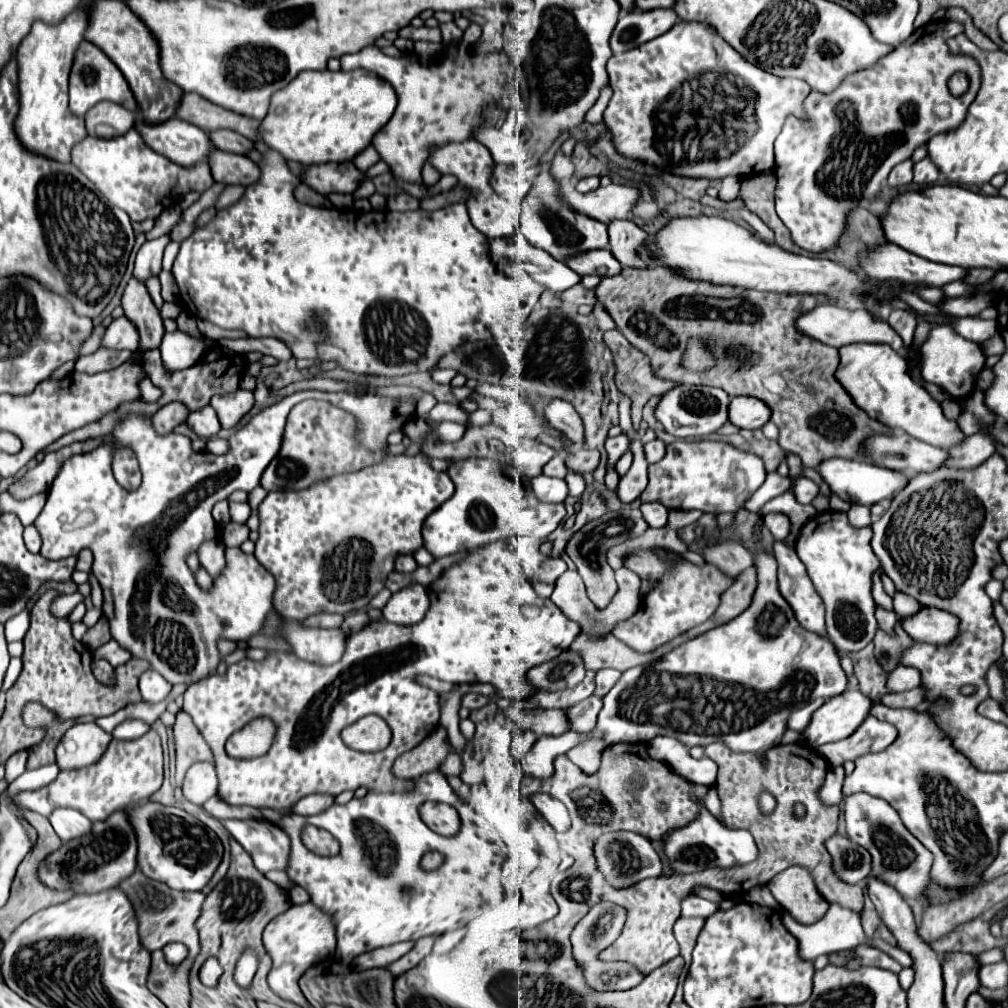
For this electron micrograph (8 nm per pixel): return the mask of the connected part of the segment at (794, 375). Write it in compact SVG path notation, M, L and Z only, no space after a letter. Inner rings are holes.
M622 267L614 277L604 277L596 287L596 299L606 307L610 317L616 323L616 329L652 361L652 369L662 379L672 379L682 385L710 385L724 389L730 397L752 395L766 405L770 405L770 421L780 429L778 443L784 451L796 453L806 467L816 467L822 459L828 457L848 457L856 459L862 455L862 441L874 433L892 433L882 423L870 419L862 409L858 409L850 395L836 381L834 371L838 367L836 347L822 345L814 339L800 335L794 329L794 321L804 311L812 309L814 297L810 295L778 295L778 293L760 293L746 291L740 287L710 285L702 281L688 281L672 275L666 267ZM688 339L710 339L714 345L714 371L708 373L690 373L682 367L682 355L686 351Z

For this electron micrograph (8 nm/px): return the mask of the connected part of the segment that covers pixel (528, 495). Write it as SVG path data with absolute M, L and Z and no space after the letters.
M450 459L446 473L454 481L454 495L442 503L422 529L424 547L434 559L462 553L512 535L532 535L546 539L564 519L564 503L542 503L530 489L522 487L522 477L512 467L502 467L492 459Z

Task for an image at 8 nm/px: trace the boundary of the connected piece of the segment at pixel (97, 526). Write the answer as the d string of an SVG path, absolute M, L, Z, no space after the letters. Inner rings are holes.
M318 389L296 391L294 395L288 395L282 401L266 407L246 427L238 429L230 437L230 453L220 457L212 453L194 453L188 437L176 435L176 433L162 437L152 429L152 423L148 419L142 419L140 415L130 415L126 421L122 421L116 427L114 437L118 445L128 445L136 451L136 457L140 461L140 471L142 471L142 485L136 491L126 491L116 483L110 467L112 449L108 445L98 447L84 455L74 455L66 459L50 485L46 505L36 519L36 527L42 535L40 555L48 559L62 559L62 557L78 555L82 547L88 547L94 555L92 573L96 575L100 585L106 585L102 613L110 623L112 639L116 639L120 647L130 651L132 657L146 659L150 667L158 671L170 685L184 683L190 687L206 679L208 675L212 675L218 663L222 661L216 643L220 639L248 641L252 635L262 633L268 615L274 611L272 595L276 587L275 579L270 575L270 571L266 571L256 561L254 555L246 555L238 547L226 547L226 553L224 553L226 567L214 579L210 589L198 587L192 571L186 565L186 555L188 555L188 549L196 549L202 541L216 539L218 525L212 519L212 507L218 501L226 499L236 489L252 491L260 483L264 469L280 451L286 417L290 409L304 399L324 399L352 413L356 419L360 447L374 453L382 451L386 447L388 435L392 431L402 429L404 423L410 421L416 411L414 407L410 407L410 403L398 403L396 399L382 397L382 395L356 397L346 391L340 391L340 393L328 393Z

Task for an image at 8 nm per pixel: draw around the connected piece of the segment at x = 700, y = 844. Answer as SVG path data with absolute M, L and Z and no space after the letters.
M706 807L696 821L664 837L664 855L674 873L694 873L706 867L734 867L756 859L756 845L748 831L726 829Z

